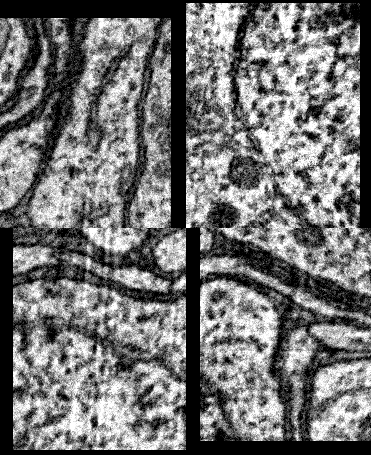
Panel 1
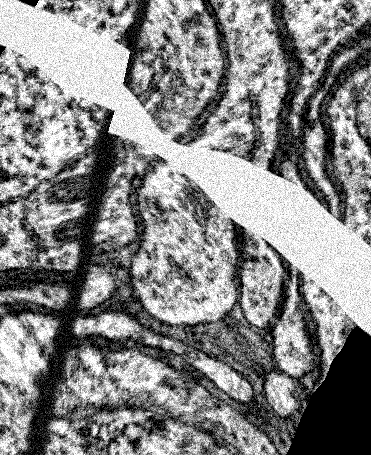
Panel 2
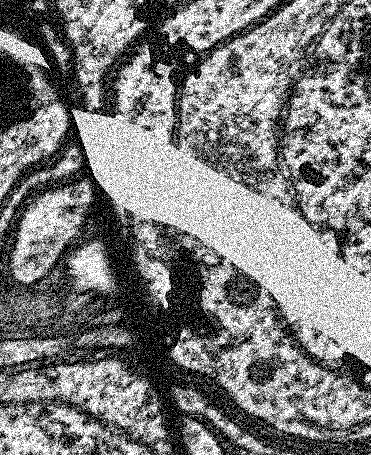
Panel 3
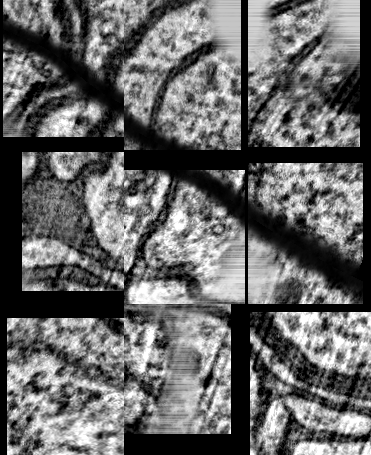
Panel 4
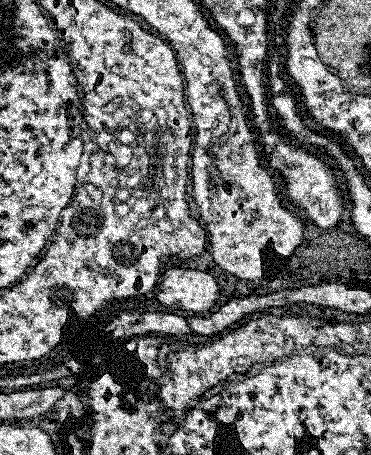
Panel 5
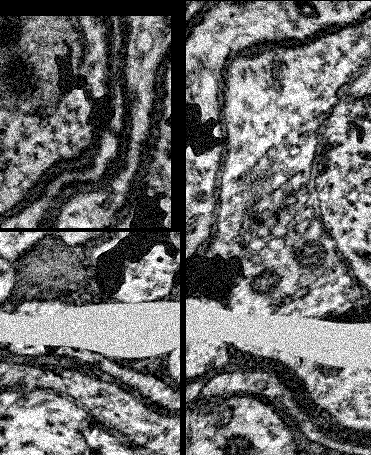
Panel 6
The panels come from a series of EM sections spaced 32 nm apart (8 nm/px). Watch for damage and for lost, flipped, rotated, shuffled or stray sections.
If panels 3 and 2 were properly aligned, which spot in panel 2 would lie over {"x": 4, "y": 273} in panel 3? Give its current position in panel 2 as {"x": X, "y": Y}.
{"x": 268, "y": 325}

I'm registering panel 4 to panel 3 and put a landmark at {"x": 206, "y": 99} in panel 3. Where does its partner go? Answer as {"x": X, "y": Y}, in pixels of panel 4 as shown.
{"x": 181, "y": 112}

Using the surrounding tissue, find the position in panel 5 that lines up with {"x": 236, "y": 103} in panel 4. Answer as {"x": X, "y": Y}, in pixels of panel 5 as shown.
{"x": 101, "y": 65}

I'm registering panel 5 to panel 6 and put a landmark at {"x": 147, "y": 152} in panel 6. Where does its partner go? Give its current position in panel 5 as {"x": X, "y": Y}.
{"x": 242, "y": 102}

